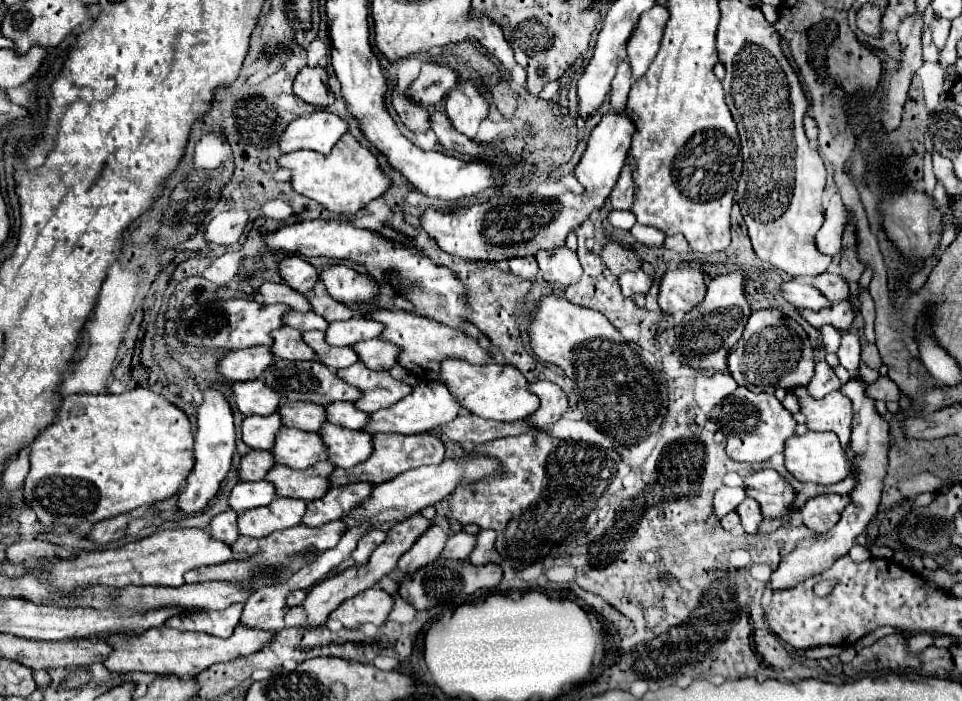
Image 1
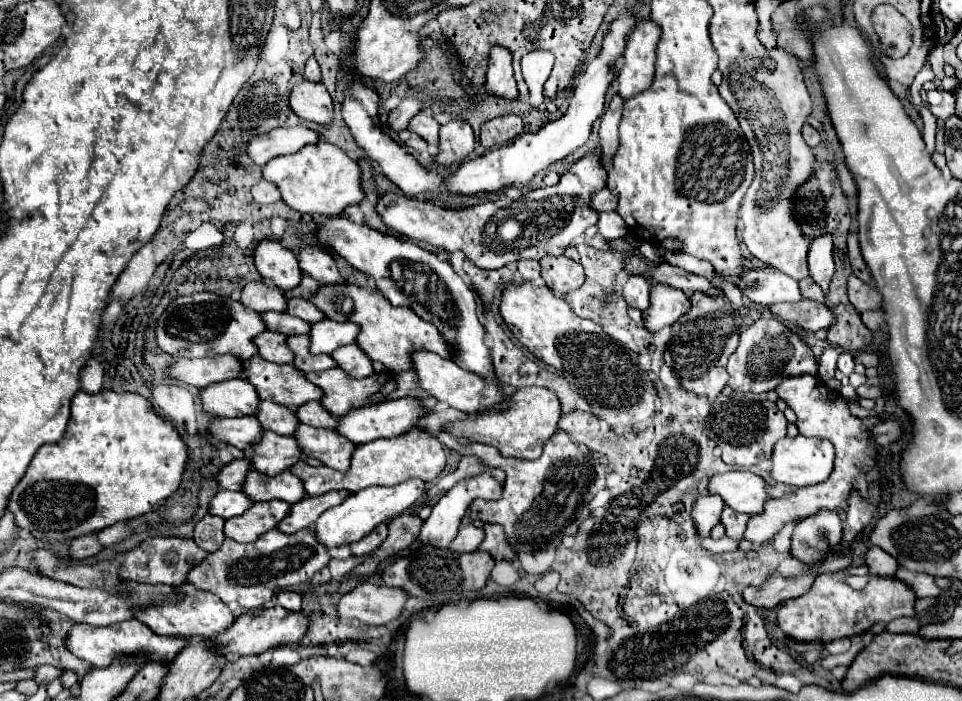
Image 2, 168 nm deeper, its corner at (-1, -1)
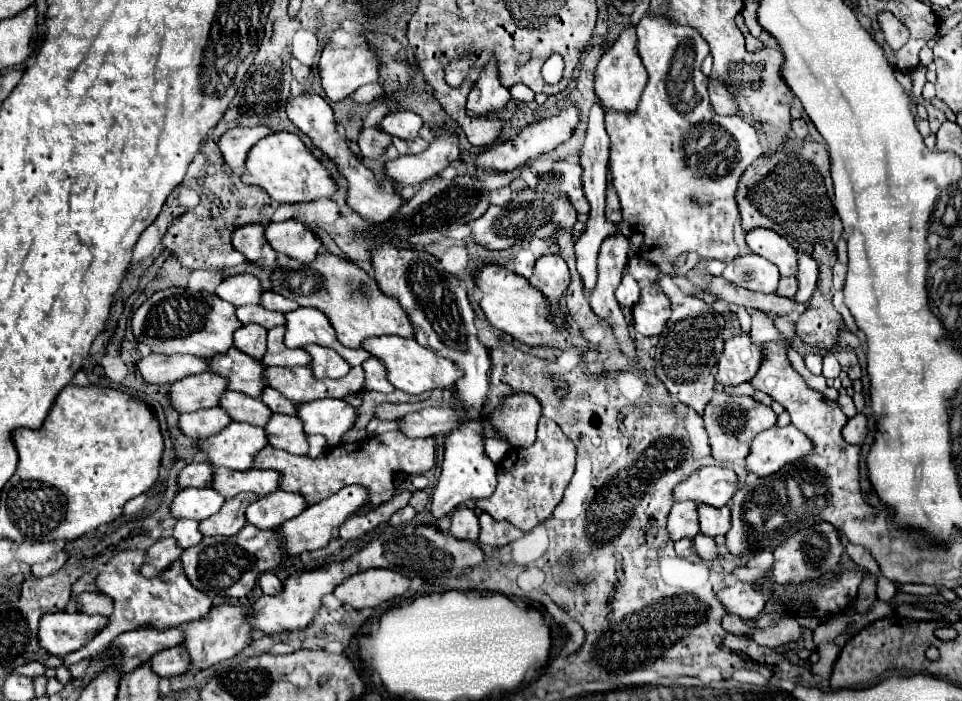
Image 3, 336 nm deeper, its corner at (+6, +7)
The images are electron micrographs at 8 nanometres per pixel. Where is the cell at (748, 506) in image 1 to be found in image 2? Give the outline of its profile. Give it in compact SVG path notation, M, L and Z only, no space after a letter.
M725 506L723 512L721 512L721 524L725 526L725 534L733 540L741 540L749 518L751 518L749 514L739 514L739 512Z

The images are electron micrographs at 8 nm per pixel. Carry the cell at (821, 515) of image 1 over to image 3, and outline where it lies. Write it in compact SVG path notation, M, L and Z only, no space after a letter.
M818 522L810 530L798 530L792 536L788 536L776 550L774 550L774 568L770 574L770 580L776 584L786 584L786 582L804 582L810 578L820 578L832 572L844 552L844 544L840 540L840 532L836 526L832 528L830 522Z

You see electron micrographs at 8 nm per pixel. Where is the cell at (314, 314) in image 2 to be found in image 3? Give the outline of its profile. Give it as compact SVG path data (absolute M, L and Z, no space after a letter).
M264 292L260 304L266 306L268 310L280 310L280 312L284 312L284 314L298 308L298 304L296 304L294 300L288 300L288 298L284 298L284 296L276 294L276 292Z

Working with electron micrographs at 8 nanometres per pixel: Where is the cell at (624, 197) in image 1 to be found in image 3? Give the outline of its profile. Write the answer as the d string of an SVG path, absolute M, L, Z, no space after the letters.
M556 162L554 170L540 178L536 190L548 188L548 192L564 192L578 214L588 214L590 204L582 190L582 168L574 162Z

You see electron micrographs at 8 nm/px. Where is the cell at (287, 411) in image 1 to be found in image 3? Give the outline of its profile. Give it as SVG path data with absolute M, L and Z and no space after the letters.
M224 392L220 398L220 406L230 412L232 420L248 422L254 426L266 426L272 418L272 410L262 402L262 398L250 398L242 392Z

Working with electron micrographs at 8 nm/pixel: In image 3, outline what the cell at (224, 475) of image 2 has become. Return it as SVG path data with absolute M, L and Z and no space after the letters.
M210 462L188 464L178 476L178 484L182 488L188 488L188 486L202 488L202 486L210 486L212 484L212 476L214 476L214 464L210 464Z

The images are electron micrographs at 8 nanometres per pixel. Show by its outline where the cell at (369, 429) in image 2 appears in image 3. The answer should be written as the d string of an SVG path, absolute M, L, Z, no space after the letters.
M324 398L314 402L304 402L298 406L298 418L304 422L304 432L308 434L322 434L328 438L328 446L338 446L340 436L354 428L354 422L358 418L358 410L350 406L346 400L340 398Z

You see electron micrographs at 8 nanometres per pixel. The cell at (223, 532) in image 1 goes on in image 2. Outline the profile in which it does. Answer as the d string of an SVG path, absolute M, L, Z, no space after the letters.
M203 516L195 528L193 528L193 540L195 544L201 548L201 550L207 550L207 552L215 552L223 540L225 540L225 534L223 534L223 520L217 518L217 516Z

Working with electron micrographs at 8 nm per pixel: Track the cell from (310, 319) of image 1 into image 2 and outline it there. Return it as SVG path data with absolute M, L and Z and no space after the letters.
M263 312L263 324L267 326L267 330L281 332L285 336L307 334L309 328L311 328L305 320L289 316L289 314L283 314L283 312Z

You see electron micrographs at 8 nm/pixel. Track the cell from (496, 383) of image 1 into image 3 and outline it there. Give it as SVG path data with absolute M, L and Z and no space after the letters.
M376 336L364 342L364 350L380 358L386 364L388 380L398 390L408 392L408 394L422 394L426 390L442 390L442 388L454 390L456 382L464 376L464 372L456 364L452 364L452 360L438 356L430 348L420 346L416 340L408 340L400 336Z

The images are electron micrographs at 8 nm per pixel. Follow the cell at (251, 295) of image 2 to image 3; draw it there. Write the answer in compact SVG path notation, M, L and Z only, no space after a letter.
M236 274L236 276L226 276L222 284L216 288L216 294L224 300L228 300L234 306L244 306L244 304L260 304L262 300L262 284L256 276L252 274Z

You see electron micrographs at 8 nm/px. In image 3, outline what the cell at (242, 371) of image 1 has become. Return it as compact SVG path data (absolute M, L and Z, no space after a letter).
M148 354L138 360L138 370L142 378L150 384L172 384L190 374L200 374L208 370L208 360L190 354Z

